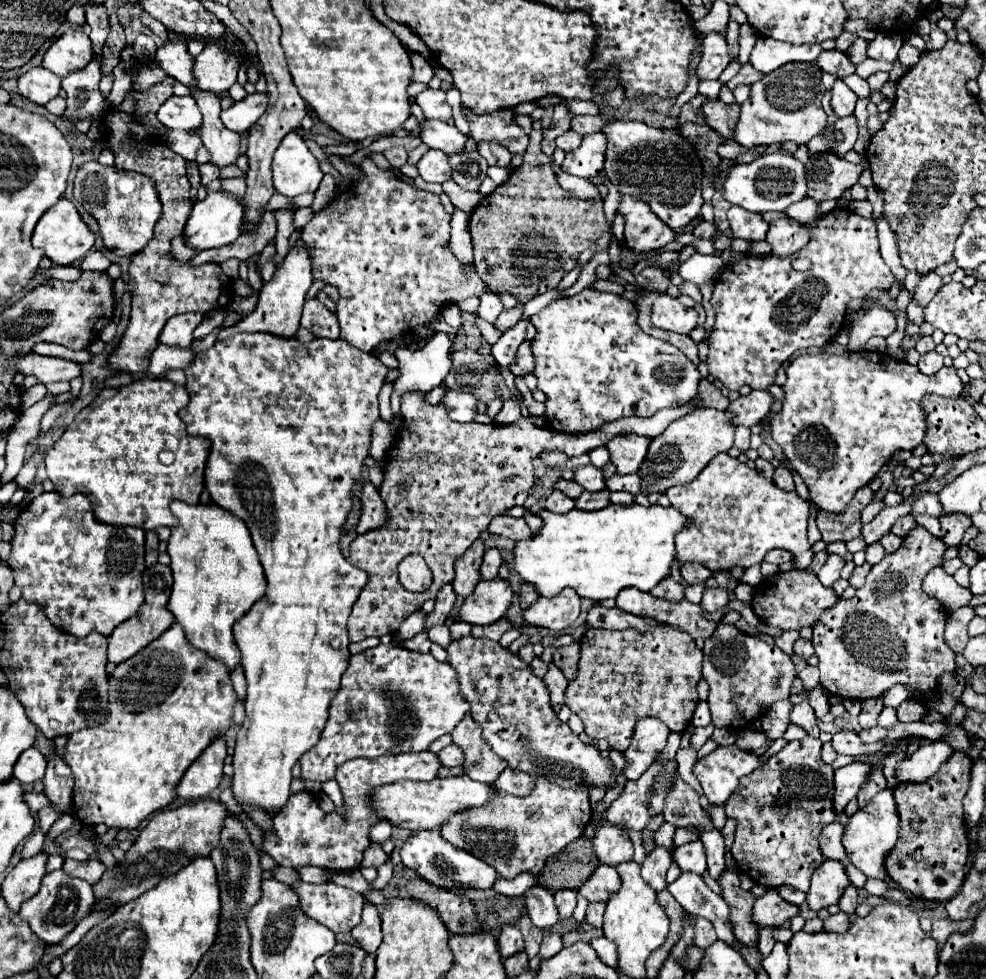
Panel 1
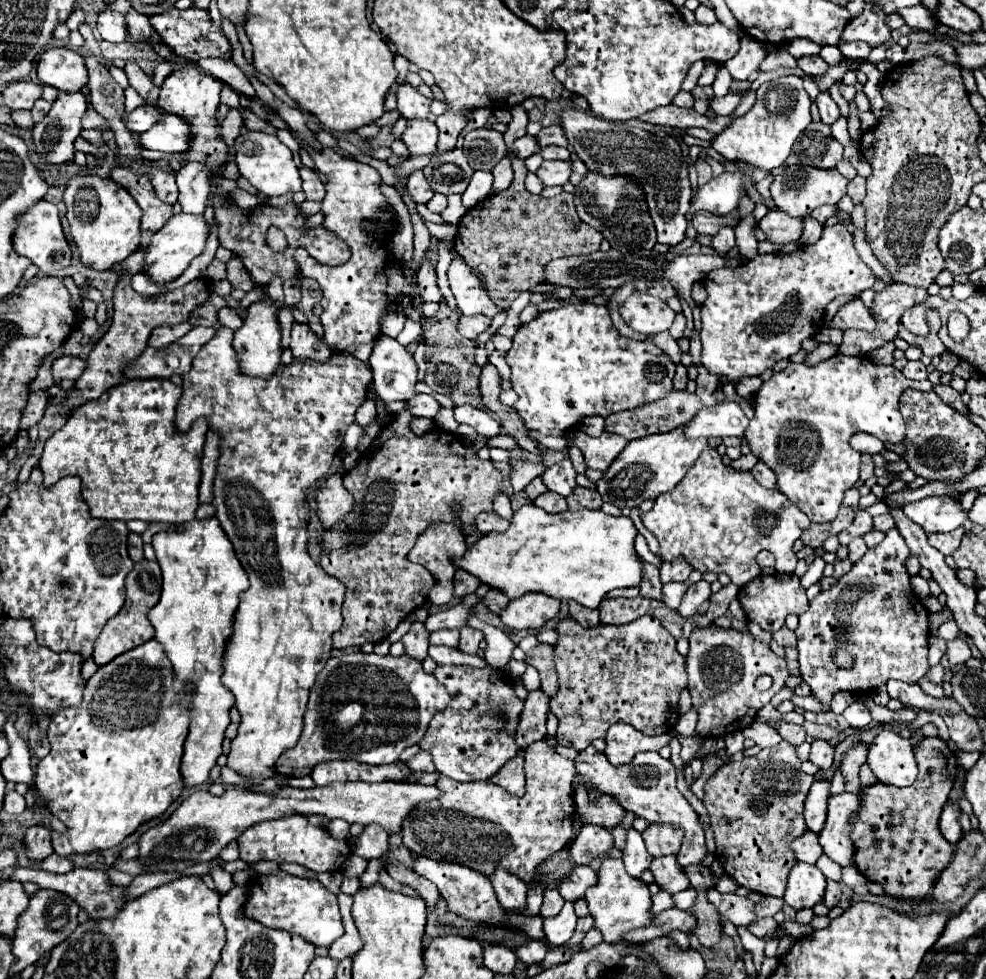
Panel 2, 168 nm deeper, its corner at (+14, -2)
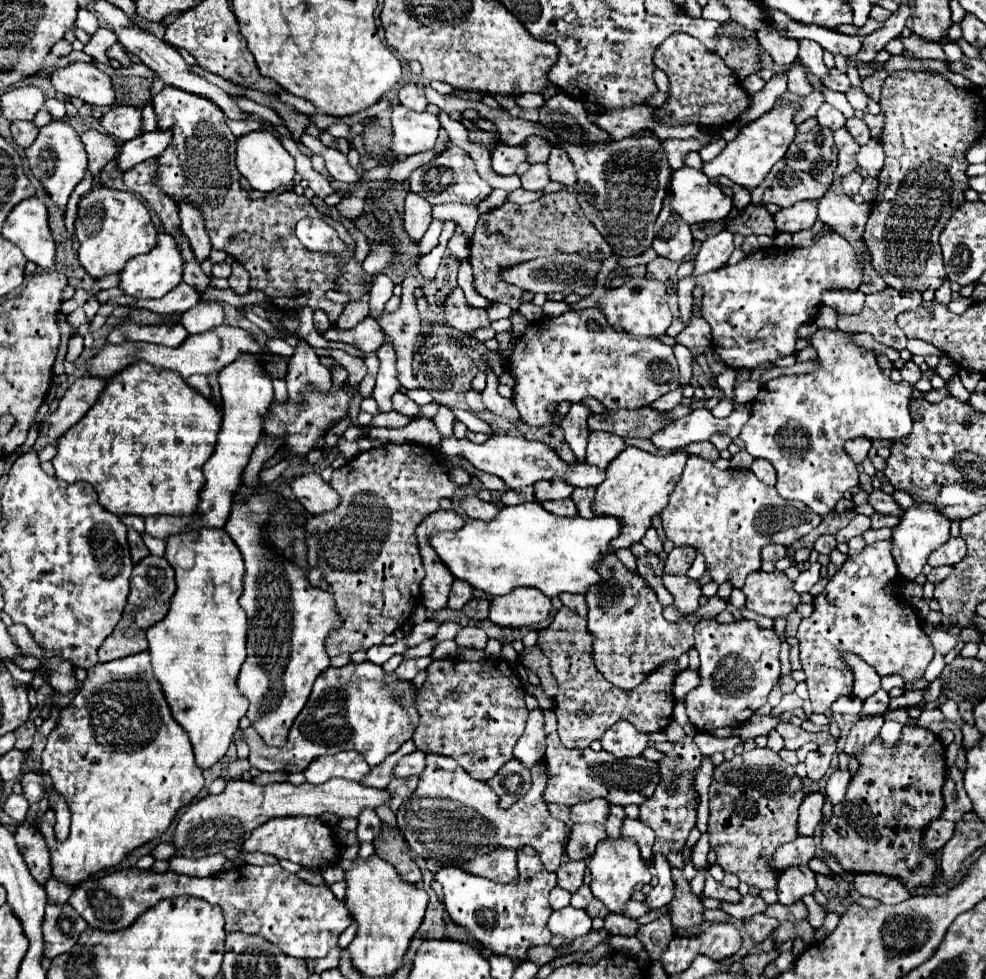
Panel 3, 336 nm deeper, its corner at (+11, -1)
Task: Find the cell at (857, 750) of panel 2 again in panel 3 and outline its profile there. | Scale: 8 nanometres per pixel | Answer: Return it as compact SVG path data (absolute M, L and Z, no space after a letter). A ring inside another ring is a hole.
M871 715L871 717L861 717L853 727L851 727L851 733L845 741L845 753L849 757L855 757L855 751L857 749L863 749L867 747L873 737L879 735L879 729L883 725L883 715Z

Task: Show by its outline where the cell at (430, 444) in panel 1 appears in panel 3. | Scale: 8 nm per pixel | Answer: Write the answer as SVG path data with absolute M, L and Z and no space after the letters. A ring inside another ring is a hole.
M387 443L363 451L355 459L349 459L343 467L335 469L329 485L341 495L341 505L337 505L331 513L311 515L303 529L309 563L307 581L333 595L335 609L341 617L341 627L333 629L325 639L327 655L335 657L383 645L387 635L409 621L409 615L421 601L421 581L425 577L415 529L429 513L439 509L439 499L453 497L453 491L457 491L459 485L449 479L439 453L419 443Z

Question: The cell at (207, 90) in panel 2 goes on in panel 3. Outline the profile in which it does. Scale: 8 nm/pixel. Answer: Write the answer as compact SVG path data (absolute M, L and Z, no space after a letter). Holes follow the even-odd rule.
M163 87L161 93L151 99L151 105L157 117L157 129L173 133L173 141L161 157L157 157L157 175L153 183L161 193L171 197L175 203L189 201L201 209L211 245L227 251L249 271L249 289L263 291L269 299L301 297L303 307L307 305L313 311L325 311L329 321L335 325L343 305L329 301L325 293L333 291L335 279L343 273L347 261L337 263L335 255L307 251L295 237L295 223L305 217L323 219L339 233L345 245L355 249L355 239L345 225L331 215L317 211L311 199L299 197L295 191L253 201L239 185L241 175L235 167L235 135L229 131L221 109L217 109L209 99L175 87Z

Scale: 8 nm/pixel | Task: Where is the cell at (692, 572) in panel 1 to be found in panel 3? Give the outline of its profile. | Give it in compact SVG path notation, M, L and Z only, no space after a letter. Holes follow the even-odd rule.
M675 547L665 561L665 573L687 573L693 559L695 559L693 547Z

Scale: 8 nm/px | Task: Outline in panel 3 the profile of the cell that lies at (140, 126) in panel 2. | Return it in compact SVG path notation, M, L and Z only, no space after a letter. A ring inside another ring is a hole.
M119 105L103 113L99 119L99 125L105 129L107 135L117 137L121 141L129 141L139 135L141 127L141 109L129 107L129 105Z

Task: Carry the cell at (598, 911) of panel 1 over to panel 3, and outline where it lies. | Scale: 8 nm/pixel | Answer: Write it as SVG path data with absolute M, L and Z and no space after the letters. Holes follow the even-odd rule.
M581 885L581 889L579 891L575 891L573 893L573 897L571 897L571 905L573 907L577 907L577 909L585 909L587 905L589 905L589 901L593 899L593 893L591 893L591 889L587 887L587 885Z

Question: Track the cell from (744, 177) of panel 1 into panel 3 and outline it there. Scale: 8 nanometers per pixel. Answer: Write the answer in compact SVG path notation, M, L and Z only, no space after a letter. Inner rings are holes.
M681 167L673 171L669 193L671 211L689 225L723 221L733 207L731 197L727 197L715 183L707 181L703 171L693 167Z

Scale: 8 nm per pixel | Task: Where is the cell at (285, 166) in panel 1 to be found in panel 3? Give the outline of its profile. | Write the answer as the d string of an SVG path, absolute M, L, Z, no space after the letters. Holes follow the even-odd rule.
M253 131L237 139L237 169L239 173L251 183L253 189L269 193L279 189L281 185L289 183L295 175L295 161L293 157L283 149L283 145L267 131Z

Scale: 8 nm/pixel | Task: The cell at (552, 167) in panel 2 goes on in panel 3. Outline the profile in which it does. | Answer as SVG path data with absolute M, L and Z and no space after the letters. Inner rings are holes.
M545 163L531 165L529 171L521 175L521 187L527 191L543 191L547 183L549 183L549 171Z

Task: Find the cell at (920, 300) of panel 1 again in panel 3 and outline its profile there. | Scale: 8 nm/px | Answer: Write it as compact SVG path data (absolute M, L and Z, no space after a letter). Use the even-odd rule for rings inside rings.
M885 287L883 291L879 293L873 293L873 295L867 295L865 299L865 309L859 313L859 315L839 315L837 319L837 327L841 331L849 331L849 333L869 333L875 337L875 341L887 345L887 347L893 347L897 351L905 349L907 345L907 337L903 335L903 331L895 325L895 319L899 313L903 311L909 311L909 309L917 309L921 305L921 293L917 291L897 291L897 289L891 289L891 287Z

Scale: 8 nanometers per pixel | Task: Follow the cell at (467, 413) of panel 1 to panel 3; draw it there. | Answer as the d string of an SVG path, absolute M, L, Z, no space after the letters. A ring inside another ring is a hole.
M395 393L391 403L393 403L393 411L397 411L397 413L401 413L401 415L415 417L415 415L419 413L419 405L413 403L413 401L411 401L407 395L403 395L403 393Z

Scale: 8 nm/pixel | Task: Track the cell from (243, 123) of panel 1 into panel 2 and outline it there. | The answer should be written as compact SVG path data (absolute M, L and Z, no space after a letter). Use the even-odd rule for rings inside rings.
M166 116L154 128L144 132L140 142L150 150L170 154L186 152L186 146L190 146L190 126L186 126L186 120L178 116Z

